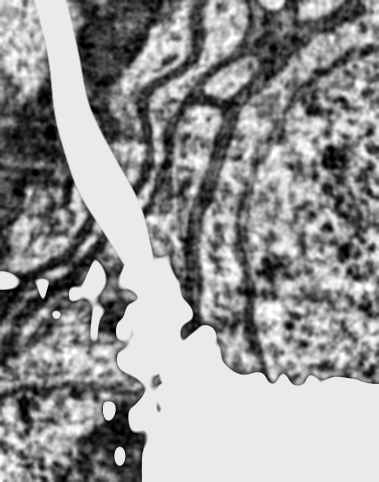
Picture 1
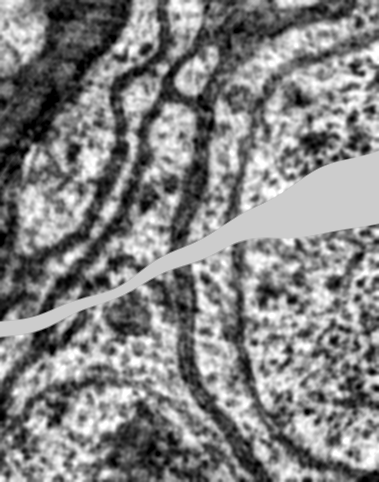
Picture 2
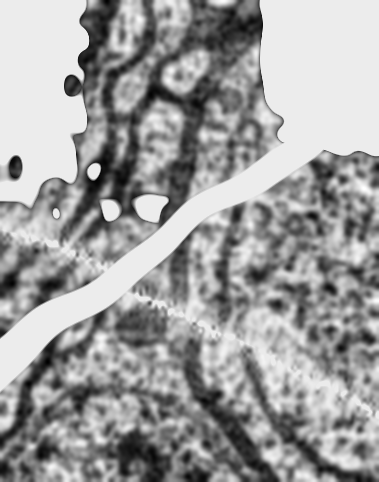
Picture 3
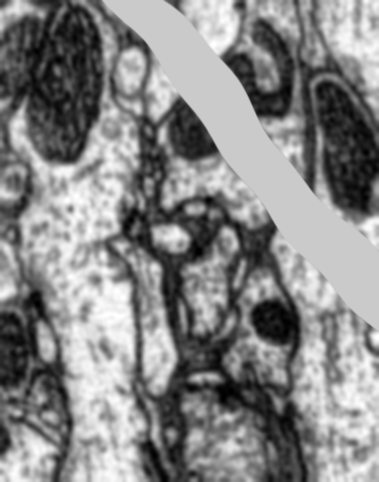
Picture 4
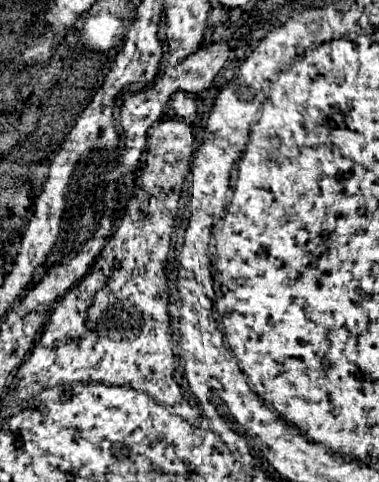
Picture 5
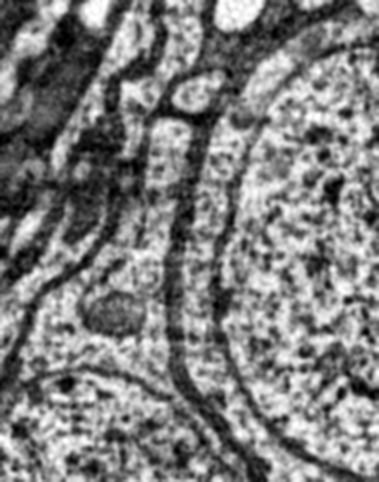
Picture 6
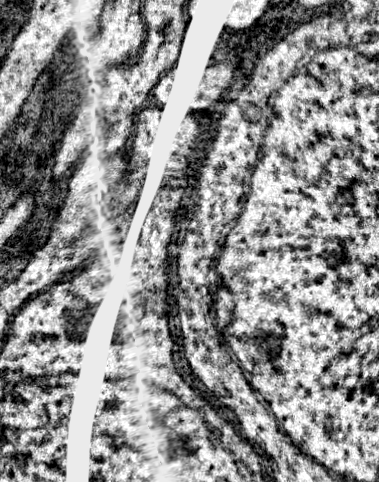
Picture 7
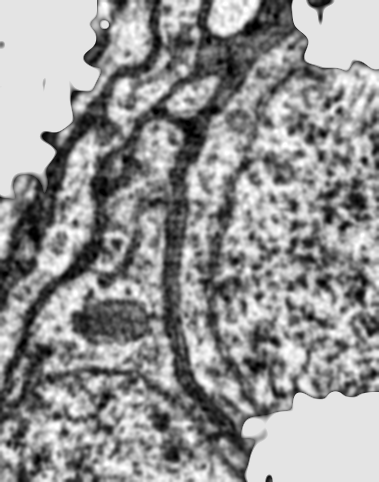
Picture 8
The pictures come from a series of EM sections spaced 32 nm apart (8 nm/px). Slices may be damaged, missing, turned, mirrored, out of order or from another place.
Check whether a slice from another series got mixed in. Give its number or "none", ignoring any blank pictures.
4

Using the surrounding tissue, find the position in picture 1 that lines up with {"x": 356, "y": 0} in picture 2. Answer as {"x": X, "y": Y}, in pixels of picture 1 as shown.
{"x": 368, "y": 1}

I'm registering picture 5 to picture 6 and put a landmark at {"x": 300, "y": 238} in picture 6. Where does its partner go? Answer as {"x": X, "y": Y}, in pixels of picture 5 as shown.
{"x": 303, "y": 228}

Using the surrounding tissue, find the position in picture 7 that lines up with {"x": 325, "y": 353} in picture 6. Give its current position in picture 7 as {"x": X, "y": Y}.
{"x": 339, "y": 350}

